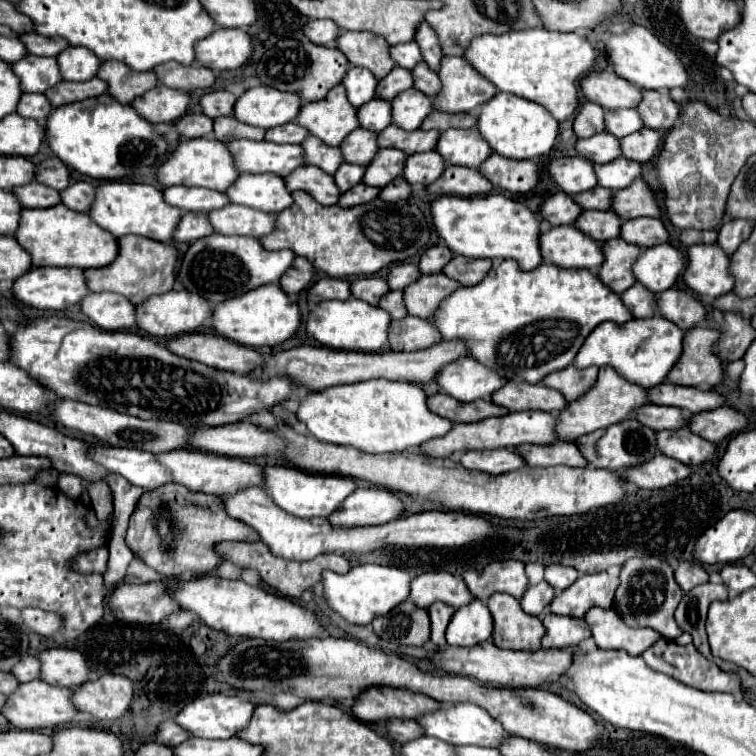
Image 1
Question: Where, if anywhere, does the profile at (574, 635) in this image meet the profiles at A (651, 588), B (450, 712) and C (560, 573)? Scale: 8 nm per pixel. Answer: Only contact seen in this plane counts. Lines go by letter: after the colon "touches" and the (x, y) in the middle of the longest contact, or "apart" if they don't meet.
A: apart
B: apart
C: apart

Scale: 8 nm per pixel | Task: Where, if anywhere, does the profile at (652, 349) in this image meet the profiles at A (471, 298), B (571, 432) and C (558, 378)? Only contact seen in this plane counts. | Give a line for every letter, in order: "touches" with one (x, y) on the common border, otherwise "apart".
A: touches (594, 328)
B: touches (623, 376)
C: touches (586, 366)

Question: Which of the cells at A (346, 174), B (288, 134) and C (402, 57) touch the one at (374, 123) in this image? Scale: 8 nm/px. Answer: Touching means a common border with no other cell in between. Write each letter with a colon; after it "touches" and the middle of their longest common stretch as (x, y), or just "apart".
A: apart
B: apart
C: apart

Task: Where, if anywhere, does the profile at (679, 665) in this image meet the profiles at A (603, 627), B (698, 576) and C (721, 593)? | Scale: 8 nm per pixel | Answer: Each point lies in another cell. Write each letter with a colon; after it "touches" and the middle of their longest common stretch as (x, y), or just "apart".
A: touches (649, 647)
B: apart
C: touches (701, 652)

